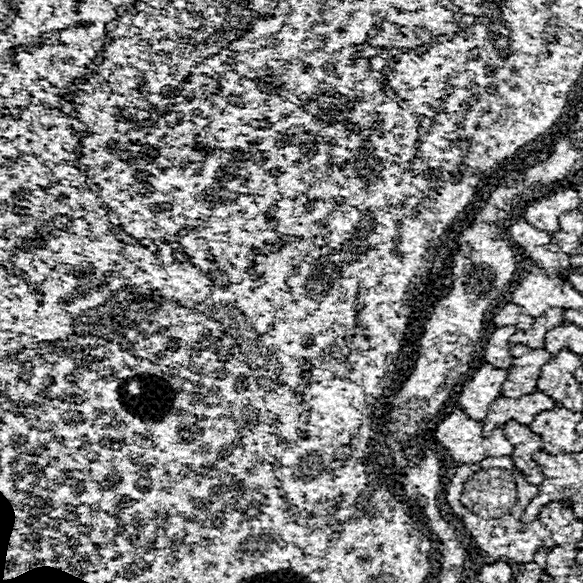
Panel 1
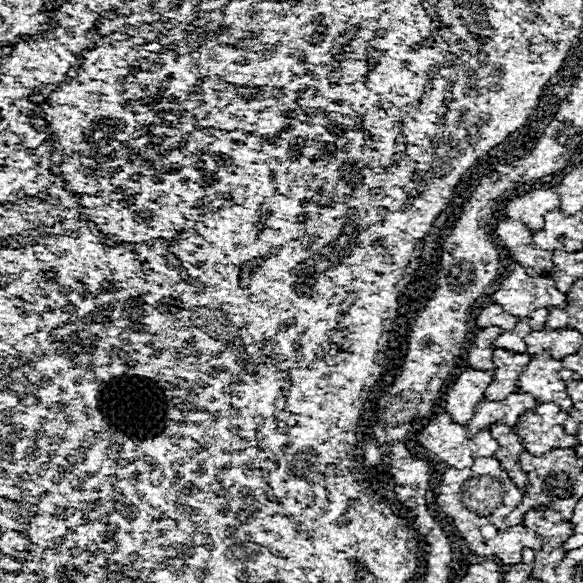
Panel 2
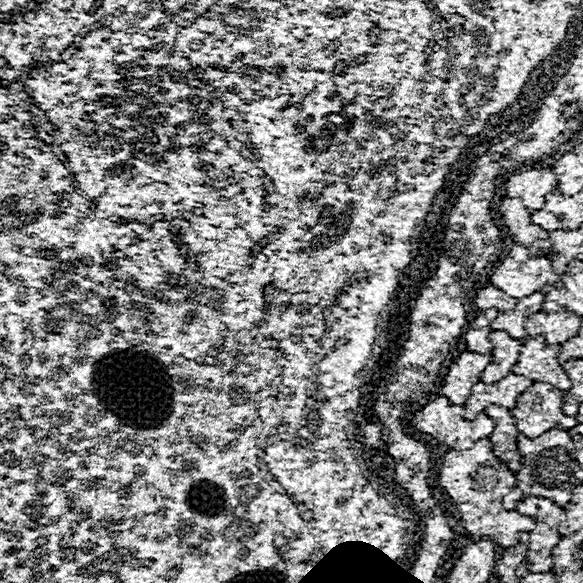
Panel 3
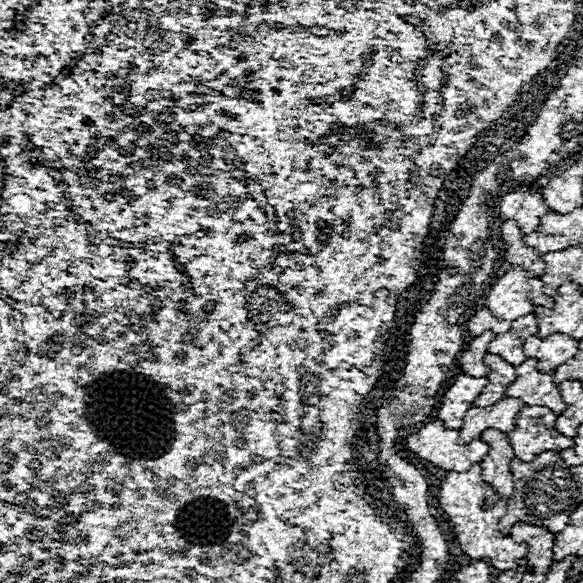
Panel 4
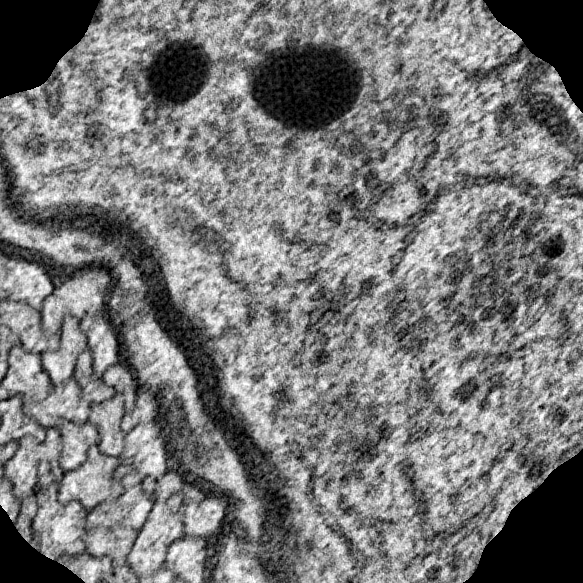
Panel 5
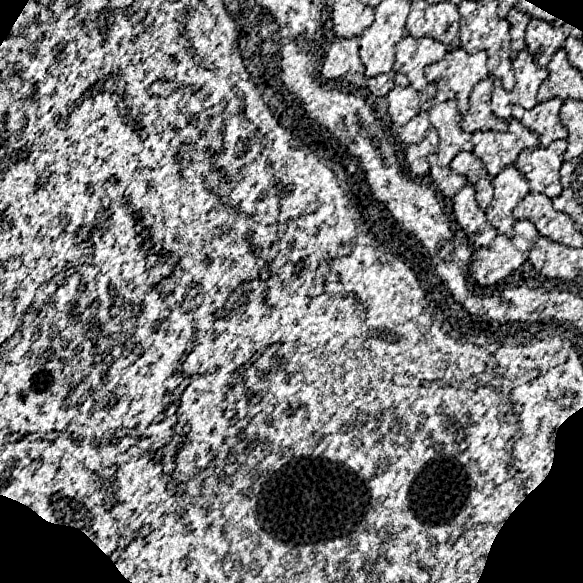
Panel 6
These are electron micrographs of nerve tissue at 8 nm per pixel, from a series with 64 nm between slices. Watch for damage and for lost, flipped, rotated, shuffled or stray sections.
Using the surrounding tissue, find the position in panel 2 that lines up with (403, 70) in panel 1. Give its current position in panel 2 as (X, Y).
(385, 71)

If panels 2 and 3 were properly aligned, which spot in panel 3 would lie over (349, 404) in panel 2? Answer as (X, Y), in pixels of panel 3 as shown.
(350, 382)

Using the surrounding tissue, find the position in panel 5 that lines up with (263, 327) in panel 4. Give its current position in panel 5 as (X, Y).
(284, 247)

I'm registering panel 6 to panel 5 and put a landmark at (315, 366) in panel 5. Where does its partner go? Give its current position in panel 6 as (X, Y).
(257, 222)

